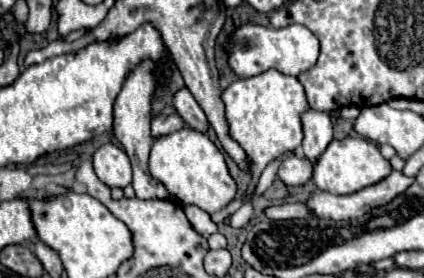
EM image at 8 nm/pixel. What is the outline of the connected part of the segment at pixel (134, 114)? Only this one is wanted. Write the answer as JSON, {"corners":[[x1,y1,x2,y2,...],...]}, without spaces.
{"corners":[[142,62,126,80,122,92,116,98,114,104,114,134,122,142,126,154,130,156,134,178,132,186,136,190,136,198,140,200,152,200,152,198,168,198,168,190,162,182,154,180,148,172,148,156,152,148,152,138,150,138,150,106,152,106,152,94,156,88,156,78,154,78,154,66,152,62]]}

